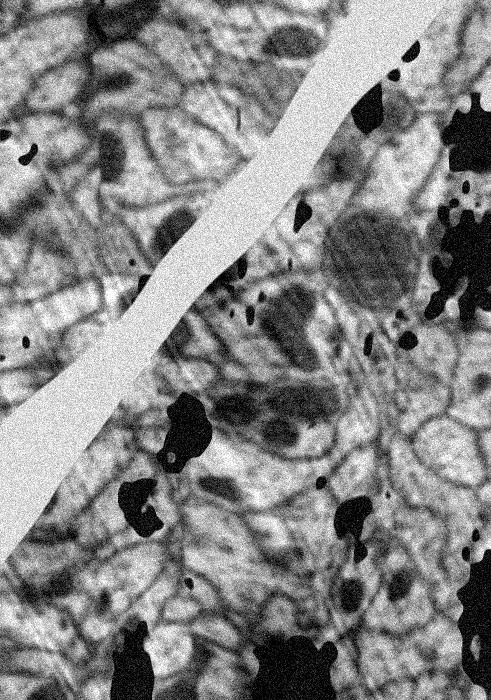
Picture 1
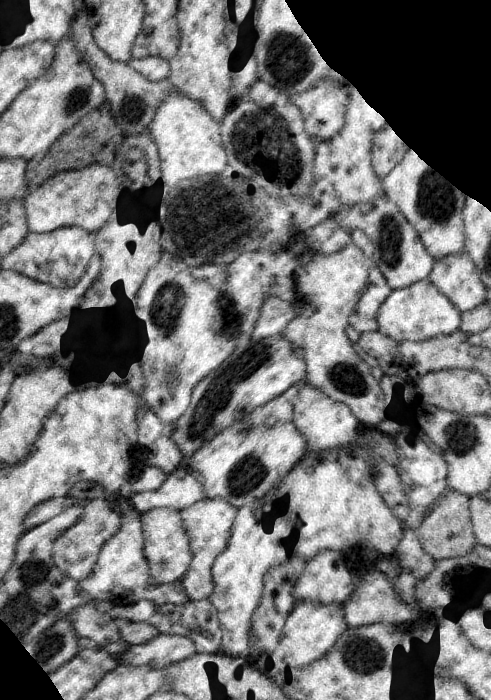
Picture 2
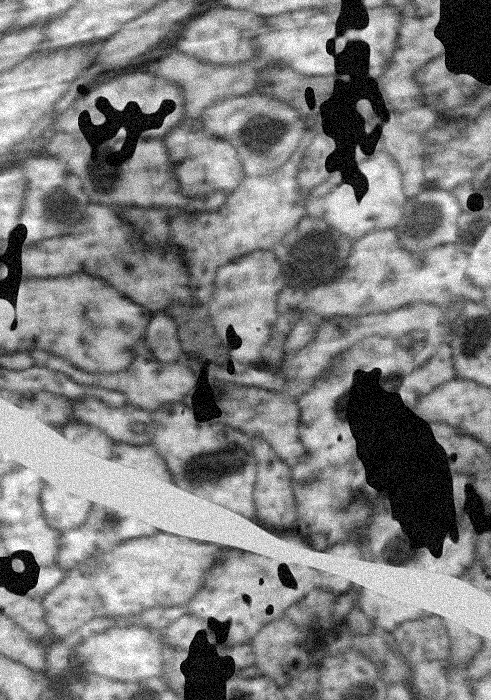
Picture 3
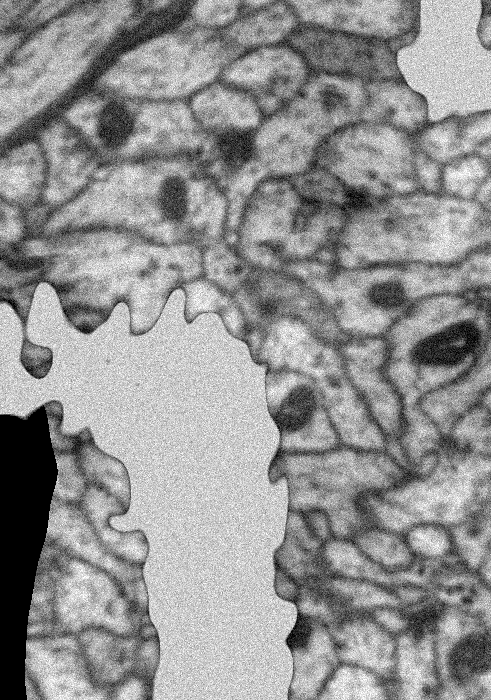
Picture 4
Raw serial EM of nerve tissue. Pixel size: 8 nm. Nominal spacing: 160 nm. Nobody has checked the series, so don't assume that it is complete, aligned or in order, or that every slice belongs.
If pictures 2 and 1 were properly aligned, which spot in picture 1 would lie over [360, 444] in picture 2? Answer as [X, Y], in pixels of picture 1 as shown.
[337, 545]

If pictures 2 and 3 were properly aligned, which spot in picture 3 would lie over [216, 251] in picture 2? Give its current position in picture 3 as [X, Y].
[306, 296]

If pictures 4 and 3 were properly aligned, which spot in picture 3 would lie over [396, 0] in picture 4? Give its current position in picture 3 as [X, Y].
[407, 38]

